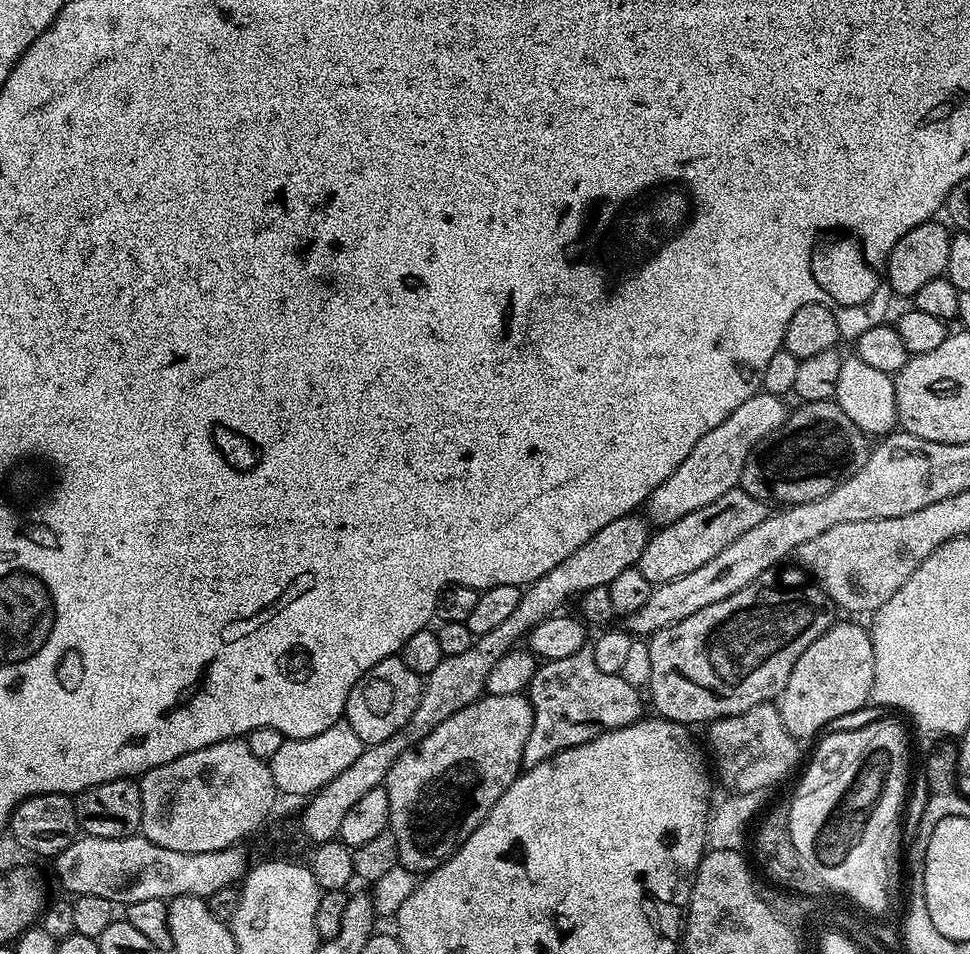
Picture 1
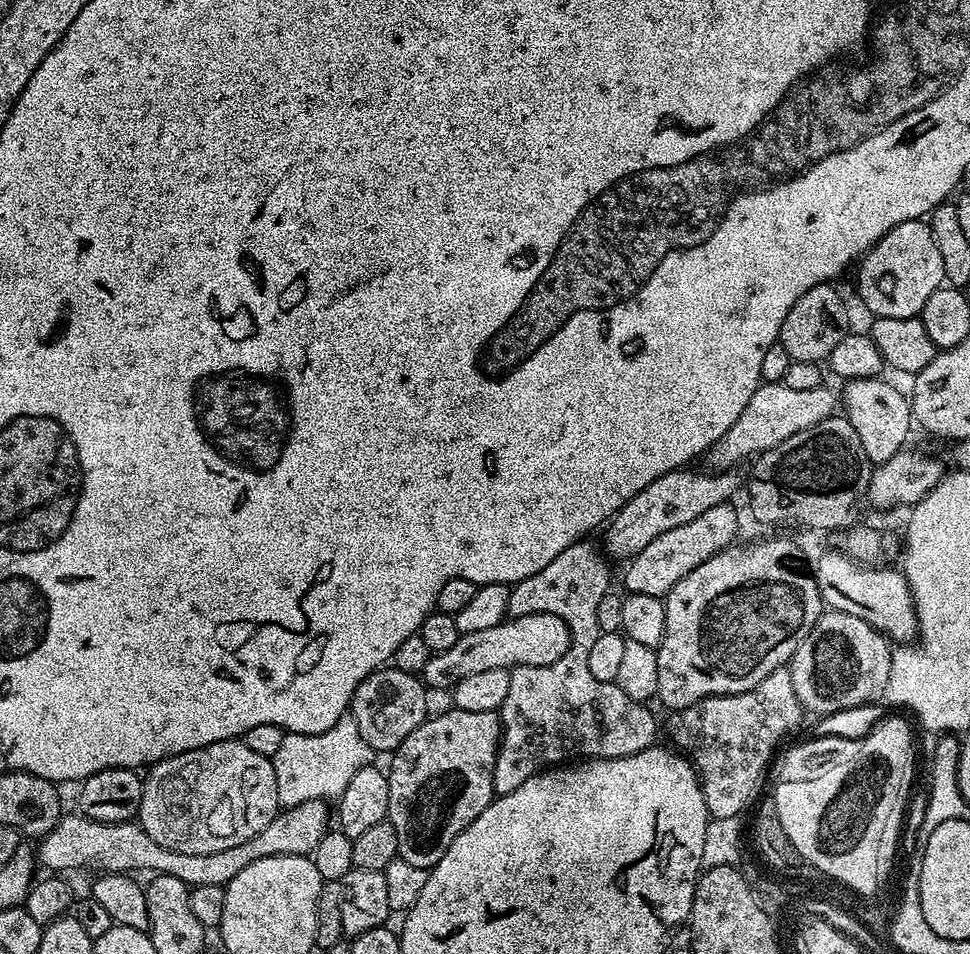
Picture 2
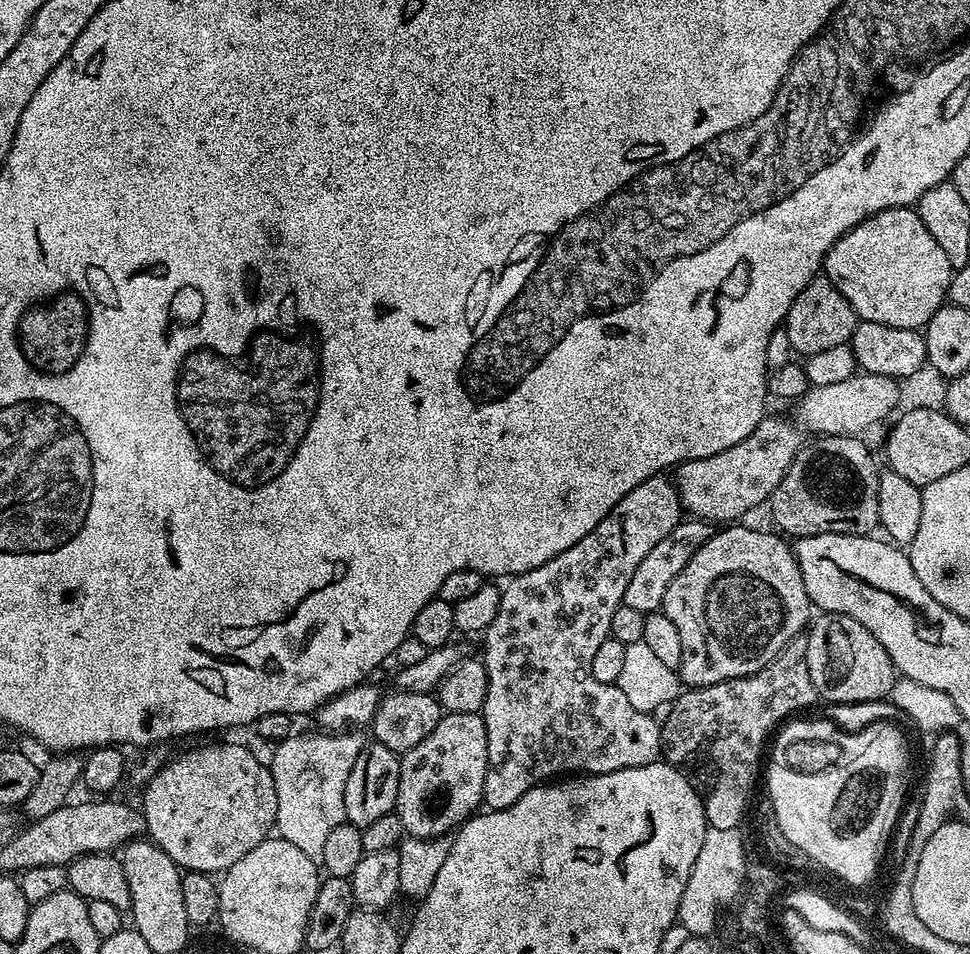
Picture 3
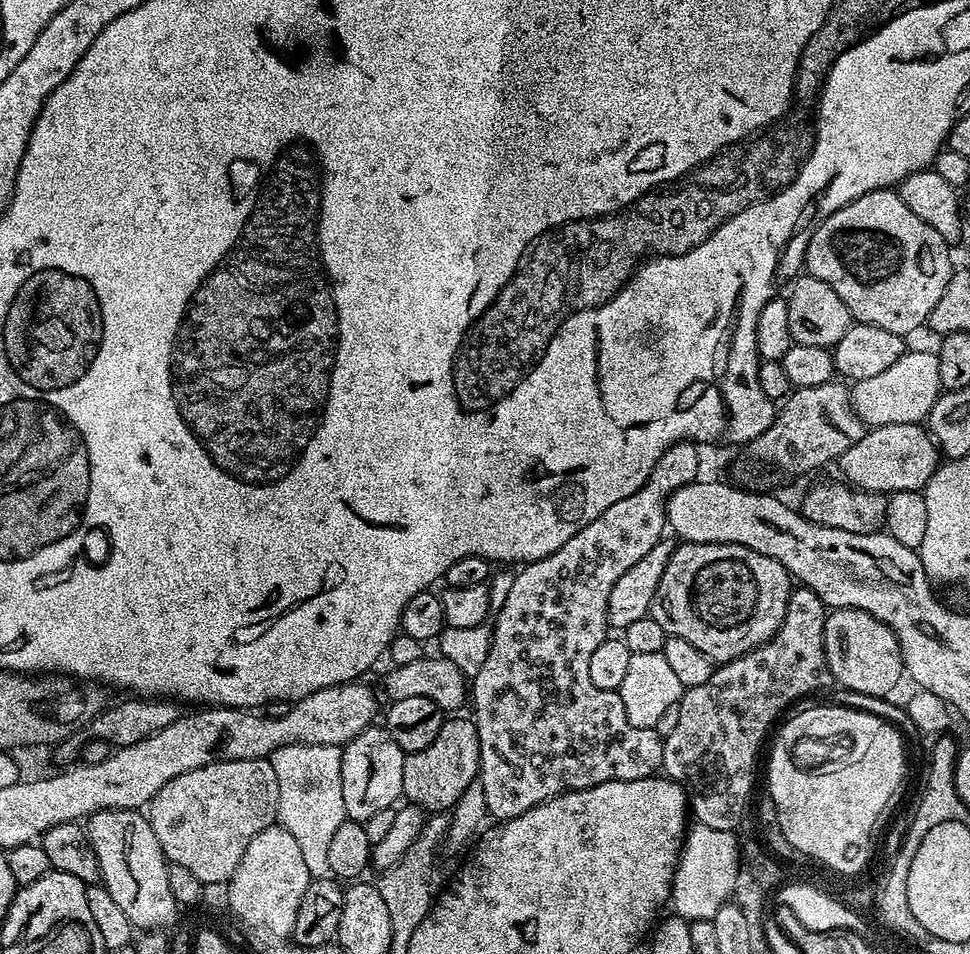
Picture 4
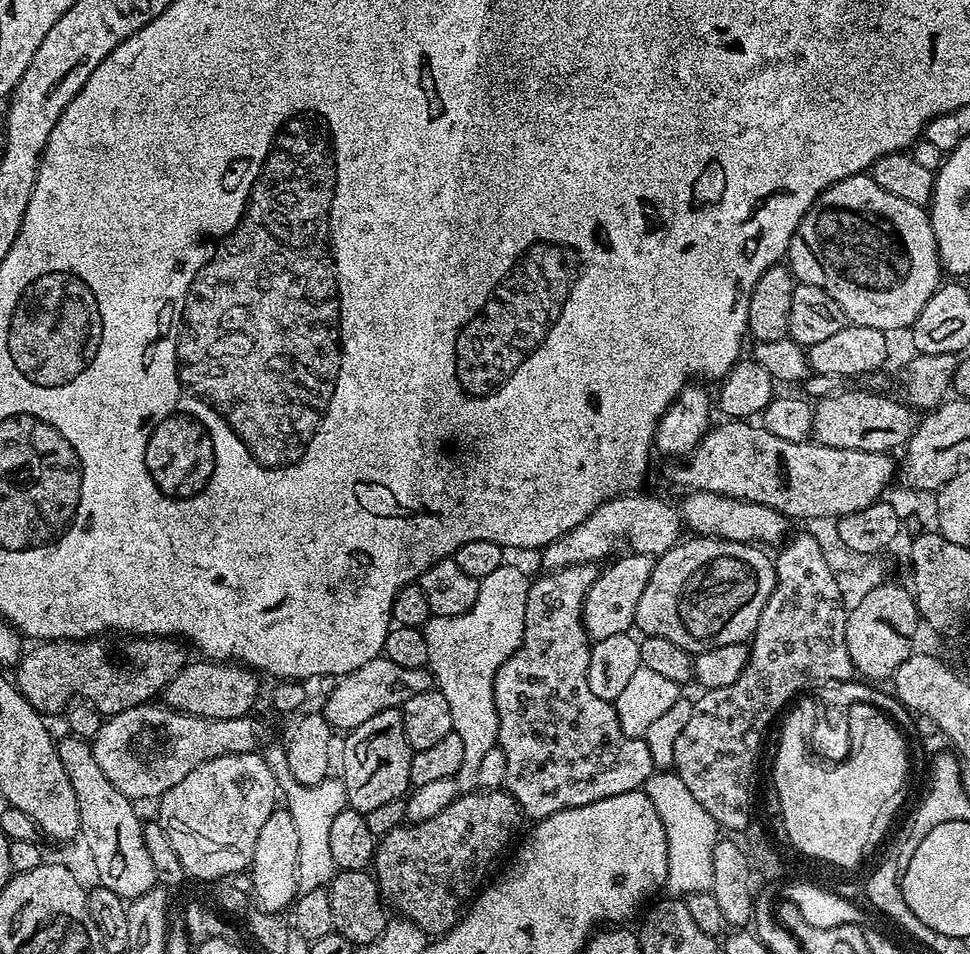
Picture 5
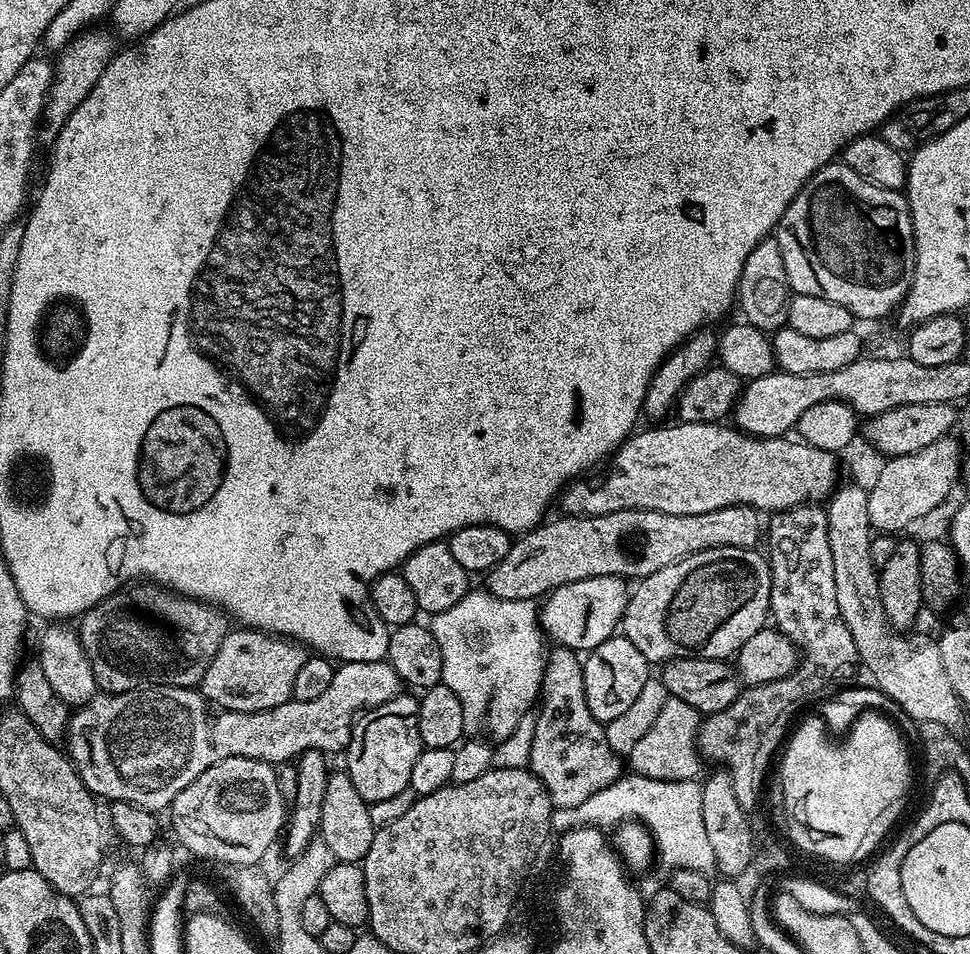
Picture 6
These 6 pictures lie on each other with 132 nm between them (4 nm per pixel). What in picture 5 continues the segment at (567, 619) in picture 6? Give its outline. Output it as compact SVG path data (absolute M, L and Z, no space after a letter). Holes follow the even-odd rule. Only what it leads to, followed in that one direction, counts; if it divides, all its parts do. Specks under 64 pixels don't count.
M637 552L627 554L616 561L610 568L597 575L594 586L586 594L584 603L584 628L593 641L610 638L614 634L629 631L635 625L638 602L650 582L653 557L642 556Z

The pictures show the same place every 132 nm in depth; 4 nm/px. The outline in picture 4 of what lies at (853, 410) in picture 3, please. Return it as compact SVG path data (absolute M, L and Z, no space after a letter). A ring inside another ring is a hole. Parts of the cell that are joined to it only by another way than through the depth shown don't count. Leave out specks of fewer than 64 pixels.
M908 350L905 351L902 358L898 358L898 362L894 362L894 366L890 366L890 370L877 374L875 378L855 381L851 385L850 395L854 410L865 425L881 428L887 424L919 424L927 421L930 410L940 396L941 391L937 353L935 351L912 352L912 350Z

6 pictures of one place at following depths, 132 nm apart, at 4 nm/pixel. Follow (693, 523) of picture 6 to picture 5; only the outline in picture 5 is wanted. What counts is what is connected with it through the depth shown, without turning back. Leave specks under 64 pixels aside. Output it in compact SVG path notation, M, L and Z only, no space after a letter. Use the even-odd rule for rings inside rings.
M625 494L606 501L586 522L574 526L562 538L550 542L542 549L545 569L557 572L560 568L569 568L575 564L596 564L604 560L619 544L629 544L632 552L642 556L659 558L674 545L681 543L682 521L680 513L664 500L656 496L640 496L641 494Z

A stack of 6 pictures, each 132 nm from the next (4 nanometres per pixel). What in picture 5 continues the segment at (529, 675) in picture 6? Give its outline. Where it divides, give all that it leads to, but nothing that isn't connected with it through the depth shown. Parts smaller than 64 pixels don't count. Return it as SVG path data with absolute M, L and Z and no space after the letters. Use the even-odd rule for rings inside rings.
M506 562L486 574L478 586L478 598L474 598L474 606L466 610L466 614L457 616L432 616L423 626L426 638L427 667L430 669L435 687L450 702L450 718L452 731L462 738L462 766L455 774L457 793L467 794L480 788L478 773L482 766L484 755L491 748L497 747L498 710L494 706L494 680L498 670L518 650L524 637L526 626L526 598L530 576L527 576L518 565Z

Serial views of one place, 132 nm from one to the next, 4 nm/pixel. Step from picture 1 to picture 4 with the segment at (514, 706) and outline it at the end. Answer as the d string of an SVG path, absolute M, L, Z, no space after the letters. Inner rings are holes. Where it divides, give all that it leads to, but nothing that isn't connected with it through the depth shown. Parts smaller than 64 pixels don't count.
M464 714L445 719L442 730L438 730L438 738L434 738L426 750L410 752L404 757L404 796L425 813L444 814L454 809L464 791L477 783L480 775L480 739L476 722L467 715L460 715Z

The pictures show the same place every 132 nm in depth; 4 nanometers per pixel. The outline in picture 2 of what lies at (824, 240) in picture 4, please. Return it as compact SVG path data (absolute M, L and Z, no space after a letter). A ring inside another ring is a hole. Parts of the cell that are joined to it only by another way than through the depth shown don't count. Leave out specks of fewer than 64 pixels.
M924 218L894 226L894 230L887 232L860 257L855 272L856 292L873 317L919 317L922 306L926 306L926 298L945 283L942 253L934 243L931 223Z

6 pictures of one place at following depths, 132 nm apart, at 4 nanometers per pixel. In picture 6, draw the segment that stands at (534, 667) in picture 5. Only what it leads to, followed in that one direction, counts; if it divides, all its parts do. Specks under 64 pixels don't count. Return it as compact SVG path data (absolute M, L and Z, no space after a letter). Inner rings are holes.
M556 646L547 653L535 717L528 768L546 786L555 807L578 806L622 775L622 756L610 748L602 721L590 714L584 693L584 666L571 648Z

